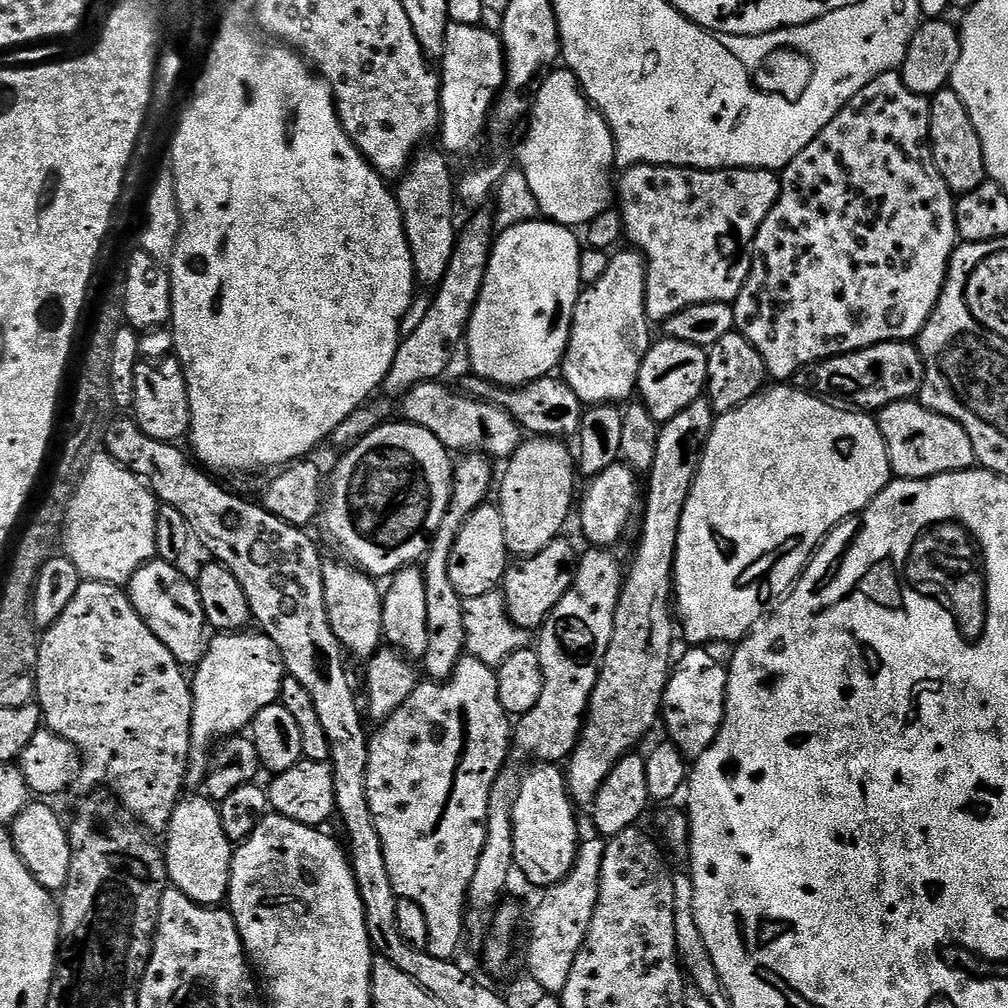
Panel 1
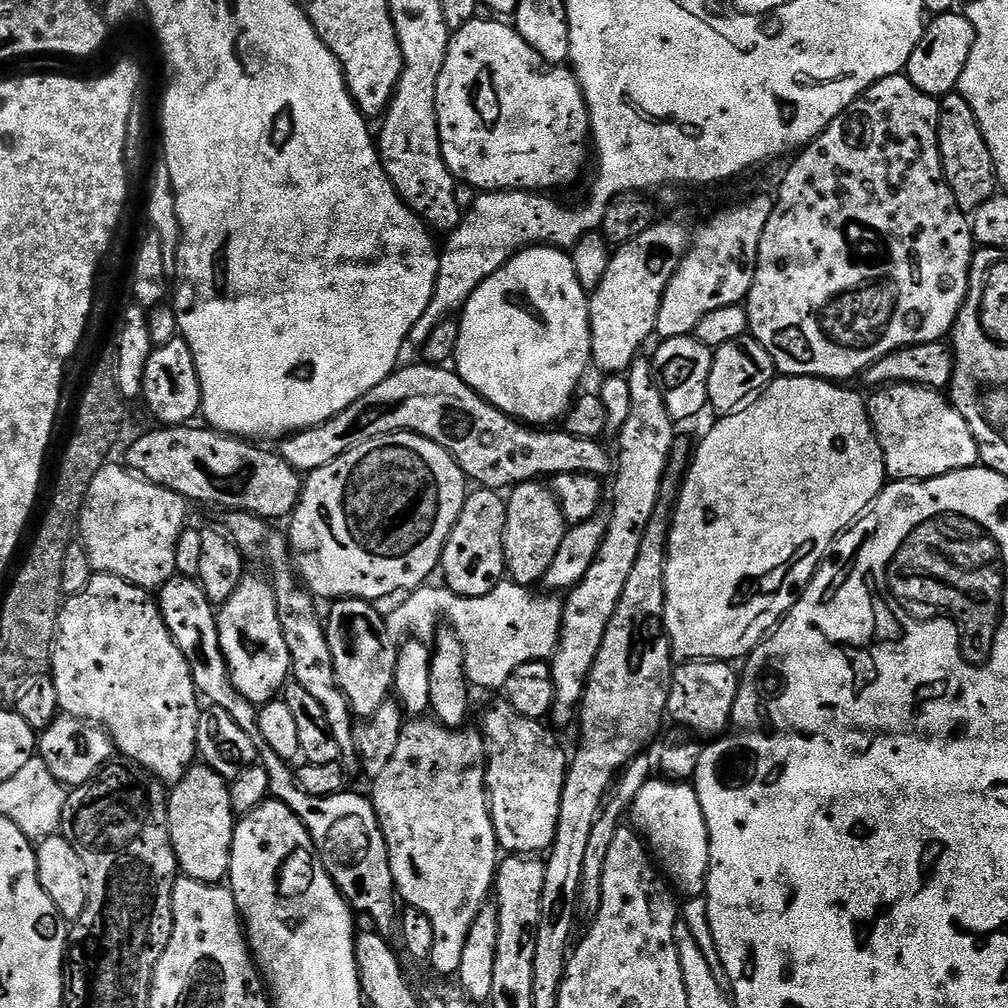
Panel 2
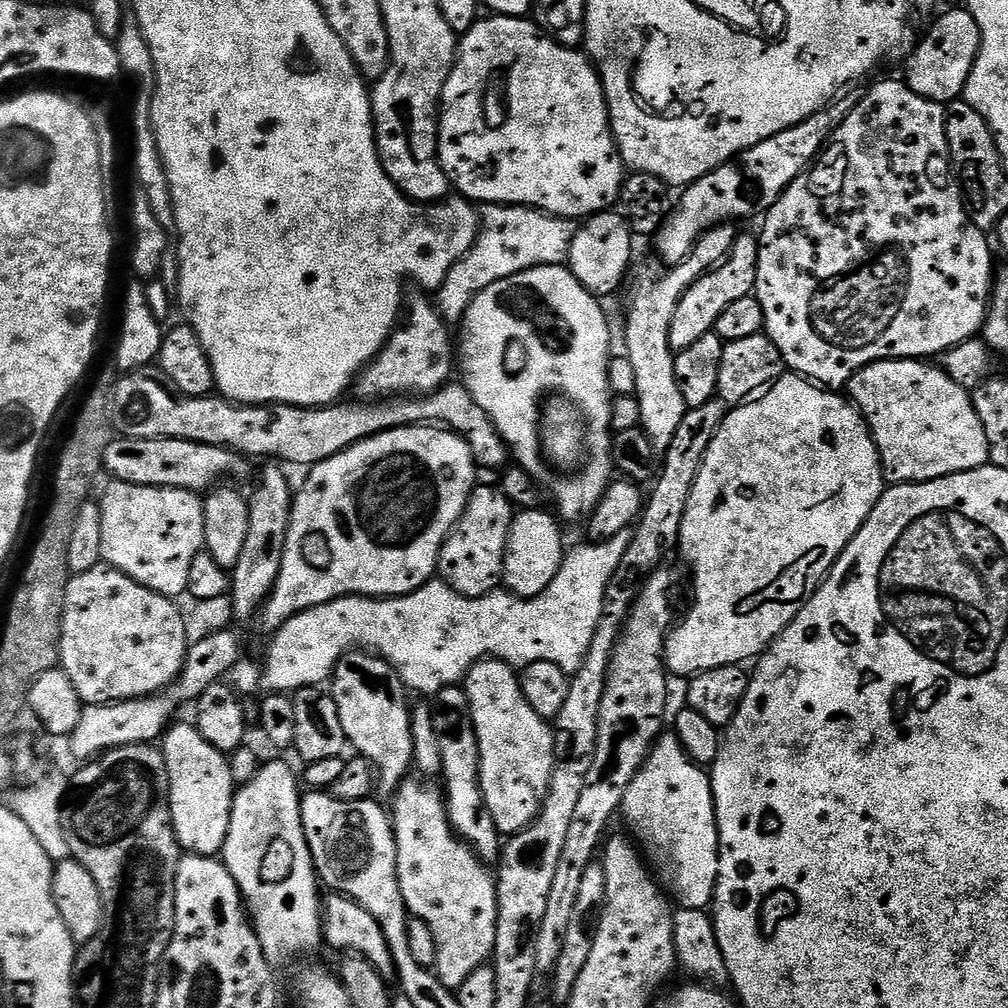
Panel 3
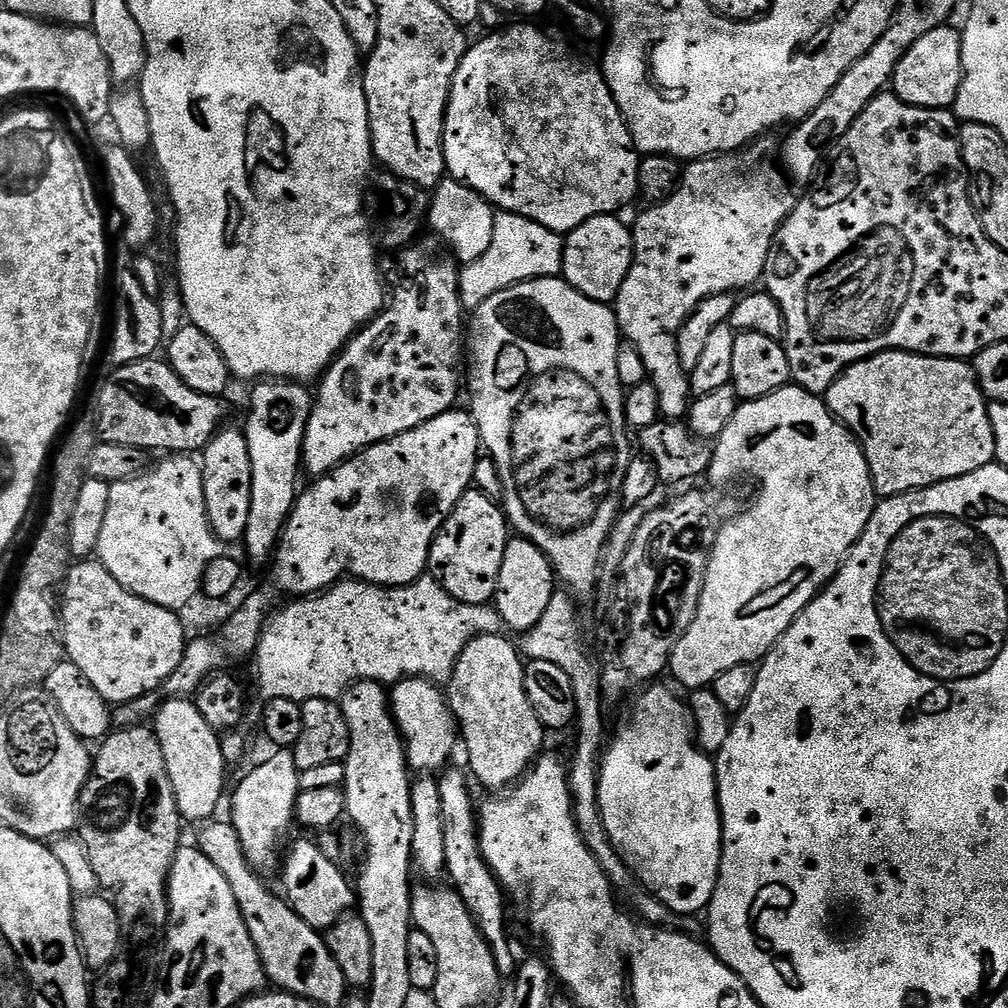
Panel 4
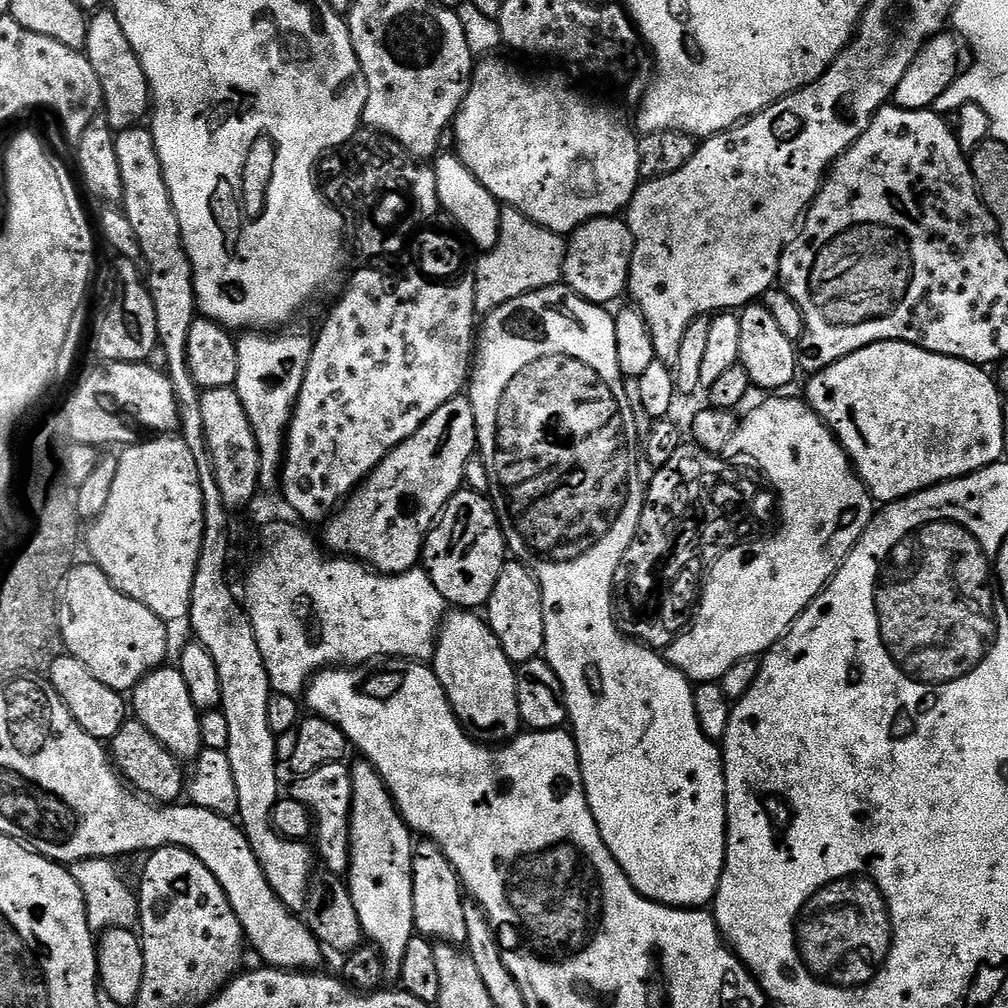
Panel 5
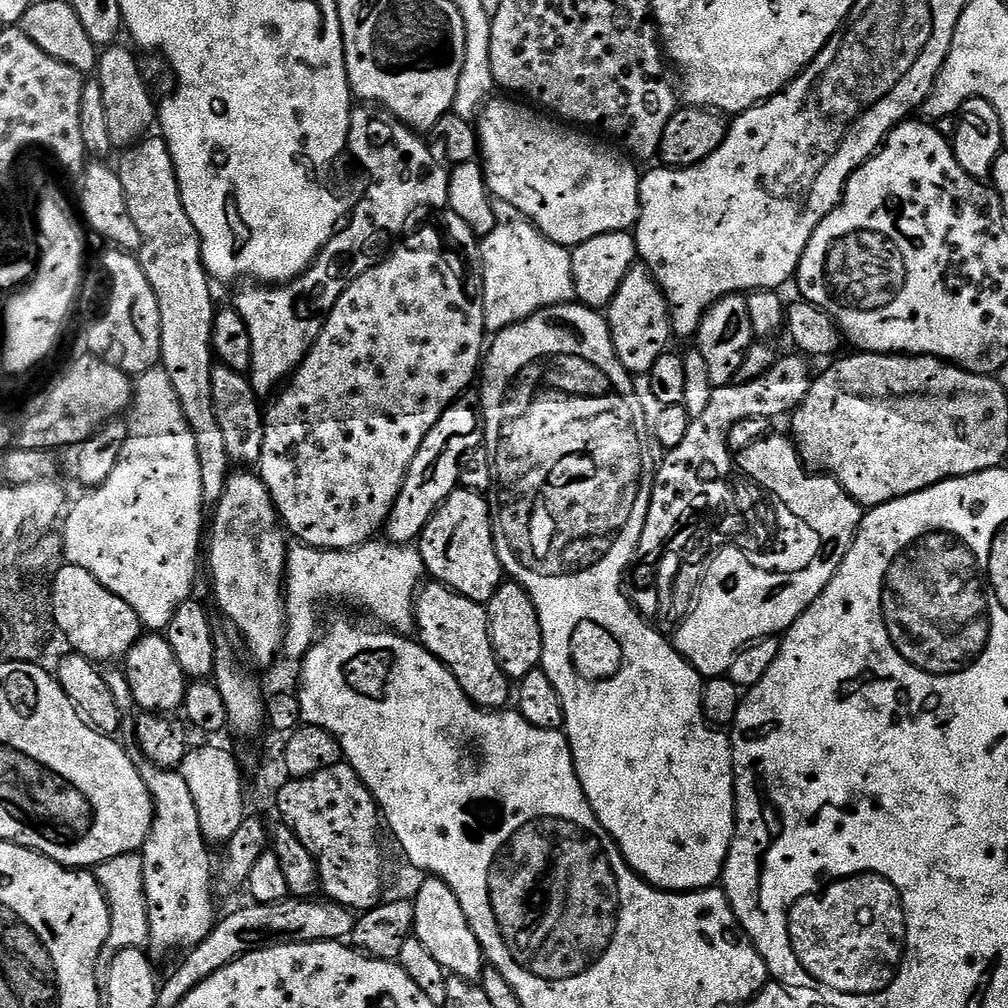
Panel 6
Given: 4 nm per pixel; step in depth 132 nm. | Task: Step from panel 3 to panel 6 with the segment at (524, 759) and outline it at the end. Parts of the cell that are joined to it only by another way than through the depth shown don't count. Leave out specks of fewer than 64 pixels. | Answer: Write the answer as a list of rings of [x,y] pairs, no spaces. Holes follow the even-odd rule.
[[[428,582],[416,593],[414,628],[417,633],[420,631],[419,643],[450,669],[472,703],[485,710],[500,710],[507,700],[509,703],[510,681],[494,658],[485,605],[450,590],[445,584]]]

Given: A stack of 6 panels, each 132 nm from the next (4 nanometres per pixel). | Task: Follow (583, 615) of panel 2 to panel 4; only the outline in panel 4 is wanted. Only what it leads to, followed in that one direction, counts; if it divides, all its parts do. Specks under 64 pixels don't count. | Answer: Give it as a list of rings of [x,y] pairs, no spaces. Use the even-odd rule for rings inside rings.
[[[721,154],[719,156],[710,156],[702,160],[693,160],[683,169],[680,177],[679,185],[673,188],[672,193],[665,200],[653,203],[648,209],[637,218],[634,223],[634,235],[632,238],[632,247],[634,255],[632,257],[632,265],[630,266],[630,274],[626,274],[626,282],[622,282],[622,290],[618,290],[614,301],[614,311],[616,314],[616,324],[620,328],[620,335],[627,343],[634,346],[634,350],[638,350],[638,354],[642,354],[642,362],[646,362],[646,370],[648,371],[648,381],[654,386],[654,390],[658,390],[660,395],[660,414],[661,417],[667,418],[673,422],[679,421],[681,418],[687,417],[688,406],[692,403],[694,397],[692,394],[692,382],[689,373],[682,370],[682,362],[678,358],[678,334],[680,328],[684,325],[689,314],[693,312],[701,302],[706,298],[710,298],[714,294],[722,294],[723,292],[735,293],[736,288],[739,290],[748,290],[753,287],[752,284],[761,279],[766,266],[766,258],[770,254],[770,246],[772,239],[776,236],[776,231],[784,225],[784,220],[796,208],[798,199],[797,193],[792,193],[793,185],[786,179],[785,173],[781,171],[775,163],[767,164],[764,160],[751,160],[745,154]]]

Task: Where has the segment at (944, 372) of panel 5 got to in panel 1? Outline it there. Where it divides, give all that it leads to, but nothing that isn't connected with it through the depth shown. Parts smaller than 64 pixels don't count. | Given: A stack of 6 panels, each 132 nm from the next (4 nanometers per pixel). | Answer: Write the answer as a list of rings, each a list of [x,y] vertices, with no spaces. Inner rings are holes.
[[[915,399],[899,400],[879,409],[880,433],[886,442],[893,477],[902,480],[925,480],[947,472],[966,472],[976,464],[970,434],[958,422],[922,407]]]

